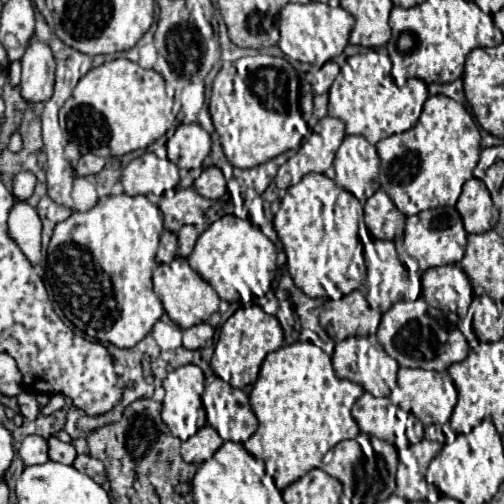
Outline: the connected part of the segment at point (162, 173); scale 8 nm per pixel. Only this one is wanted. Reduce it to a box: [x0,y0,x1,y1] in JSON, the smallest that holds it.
[122,142,179,195]

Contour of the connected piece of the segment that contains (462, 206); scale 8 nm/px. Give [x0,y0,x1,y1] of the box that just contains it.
[456,179,498,233]

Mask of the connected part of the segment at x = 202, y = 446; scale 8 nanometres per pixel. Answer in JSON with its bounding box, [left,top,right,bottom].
[182,425,224,465]

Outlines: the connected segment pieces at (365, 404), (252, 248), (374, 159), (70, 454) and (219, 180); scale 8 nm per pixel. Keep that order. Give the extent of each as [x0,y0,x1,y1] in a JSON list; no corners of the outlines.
[[352,393,394,443],[187,215,276,305],[334,135,380,203],[48,437,76,465],[194,167,226,199]]

